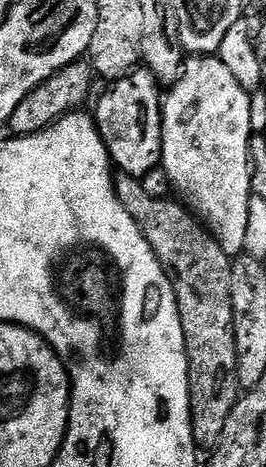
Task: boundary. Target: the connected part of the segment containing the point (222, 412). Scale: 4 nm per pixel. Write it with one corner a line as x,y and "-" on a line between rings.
122,175
117,180
116,186
118,189
118,198
122,200
123,205
128,209
128,213
136,221
136,225
140,225
140,229
144,233
148,245
152,245
156,257
162,262
163,267
166,268
167,272
173,278
176,301
180,309
180,325
184,325
184,345
186,346
186,356
188,357
188,365
190,366
190,420
192,421
192,437
194,438
195,447
199,449
205,449
205,447
207,449
213,449
218,446
220,437
224,433
224,425
228,425
228,417
232,413
234,406
238,404
240,398
238,370
236,369
236,337
234,336
234,318
232,317
231,256
224,253
224,249
215,241
213,235
202,226
201,222
181,202
175,201
170,197
167,199
157,199
156,197
148,196
142,188
141,182
133,179
130,175

